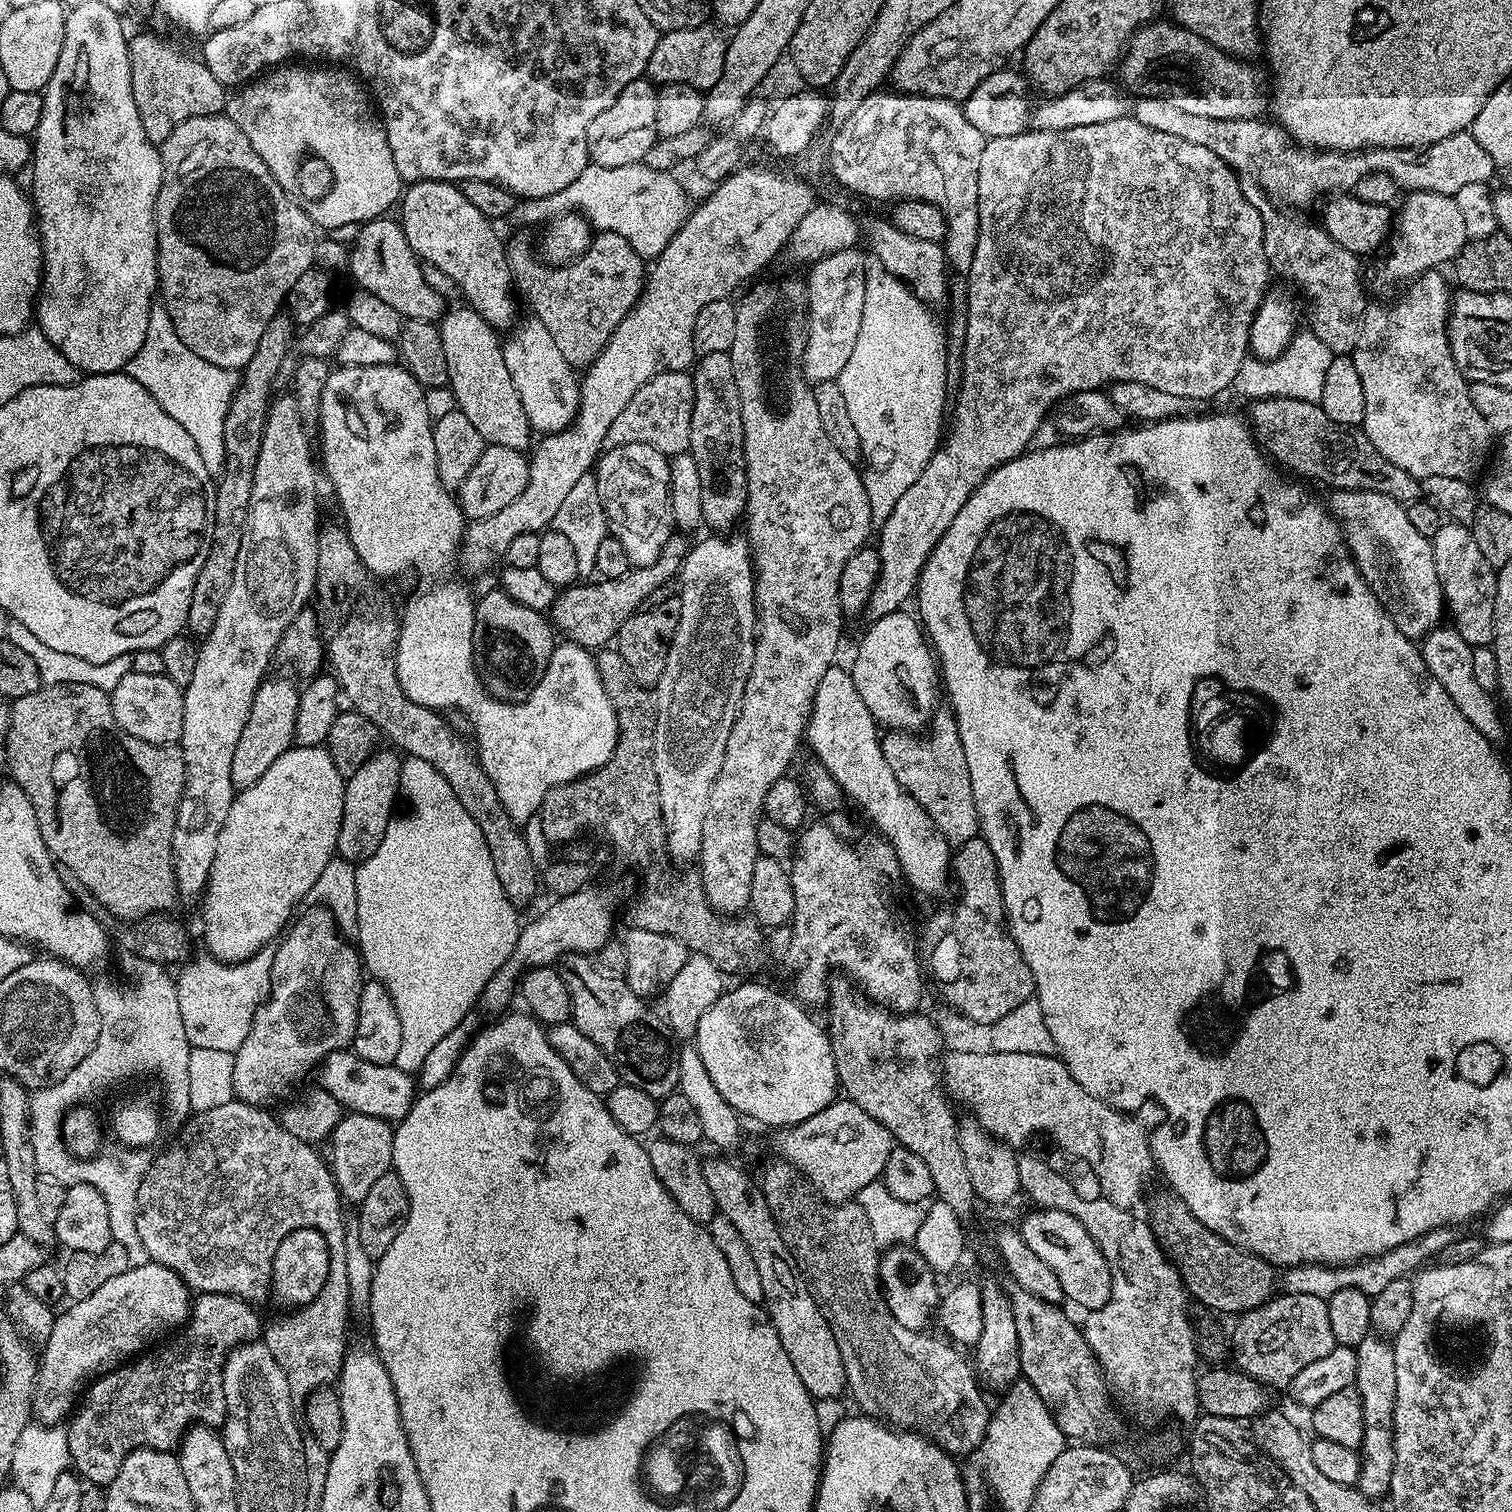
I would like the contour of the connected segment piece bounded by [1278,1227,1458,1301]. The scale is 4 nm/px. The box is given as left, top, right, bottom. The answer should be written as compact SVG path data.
M1455 1227L1430 1230L1402 1246L1394 1246L1381 1256L1370 1256L1355 1264L1327 1266L1324 1264L1294 1264L1283 1269L1278 1280L1279 1291L1283 1294L1314 1294L1314 1298L1329 1300L1338 1294L1338 1290L1362 1290L1369 1298L1376 1296L1389 1282L1398 1282L1421 1269L1428 1259L1439 1257L1439 1254L1450 1242L1458 1239Z

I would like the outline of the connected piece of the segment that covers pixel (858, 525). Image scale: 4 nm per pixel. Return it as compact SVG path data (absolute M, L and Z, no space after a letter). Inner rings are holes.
M753 283L748 293L736 304L736 321L734 322L734 342L732 343L732 365L734 366L734 382L738 386L738 398L742 410L742 430L744 431L744 457L746 458L746 482L748 483L748 506L746 509L746 539L752 548L754 567L756 570L756 649L754 662L750 666L750 678L746 678L746 690L742 694L742 706L738 718L734 722L734 730L730 730L730 738L726 738L726 754L722 758L722 770L718 770L718 778L714 778L714 790L710 790L710 802L706 805L706 819L702 825L702 850L698 857L698 871L702 878L702 886L706 890L706 898L713 912L740 914L748 908L750 902L750 882L754 879L754 862L760 855L756 826L761 823L764 810L766 790L778 782L789 771L792 759L796 756L796 747L802 744L802 733L805 731L812 710L812 700L818 690L818 682L822 682L822 674L837 663L836 651L840 648L840 631L844 628L846 617L840 611L838 586L842 582L842 568L857 550L869 543L868 535L873 535L874 521L870 510L870 498L866 494L864 477L861 469L853 461L848 460L830 442L826 434L826 426L822 426L822 418L818 415L818 402L814 402L813 385L804 376L804 351L808 341L806 323L806 304L796 297L796 292L788 284L756 284Z

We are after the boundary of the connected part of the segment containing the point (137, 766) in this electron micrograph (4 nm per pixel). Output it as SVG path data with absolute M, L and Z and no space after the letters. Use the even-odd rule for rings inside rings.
M49 684L42 686L34 694L26 694L22 698L11 701L8 713L8 733L3 751L8 755L8 768L11 779L30 798L38 818L38 830L42 834L42 842L46 842L48 853L56 864L65 864L78 874L78 882L82 882L85 893L94 896L98 903L112 916L122 922L137 922L151 917L153 914L168 914L178 904L176 891L176 875L172 865L172 843L174 842L174 822L178 814L180 799L184 793L186 782L186 766L184 755L176 744L151 744L142 742L142 738L134 738L134 734L126 734L122 726L114 718L112 697L96 686L82 684Z

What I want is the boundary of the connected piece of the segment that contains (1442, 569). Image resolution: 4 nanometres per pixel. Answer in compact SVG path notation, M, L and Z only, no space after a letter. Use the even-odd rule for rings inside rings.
M1444 522L1430 537L1434 550L1434 566L1438 570L1438 582L1444 591L1447 615L1452 615L1451 627L1466 643L1473 646L1491 645L1494 634L1494 586L1496 569L1482 558L1478 542L1474 542L1471 527L1464 522Z

